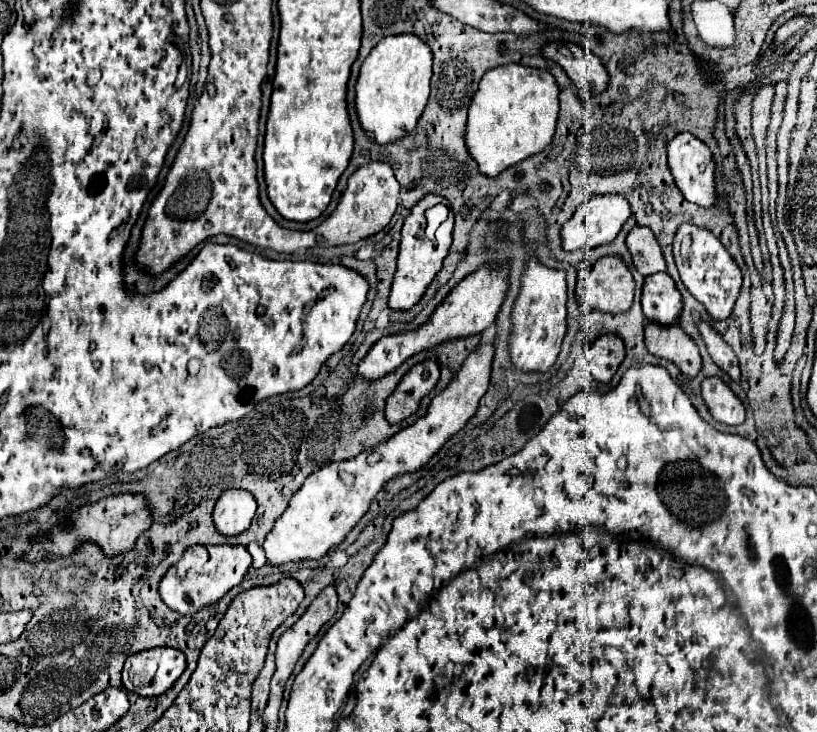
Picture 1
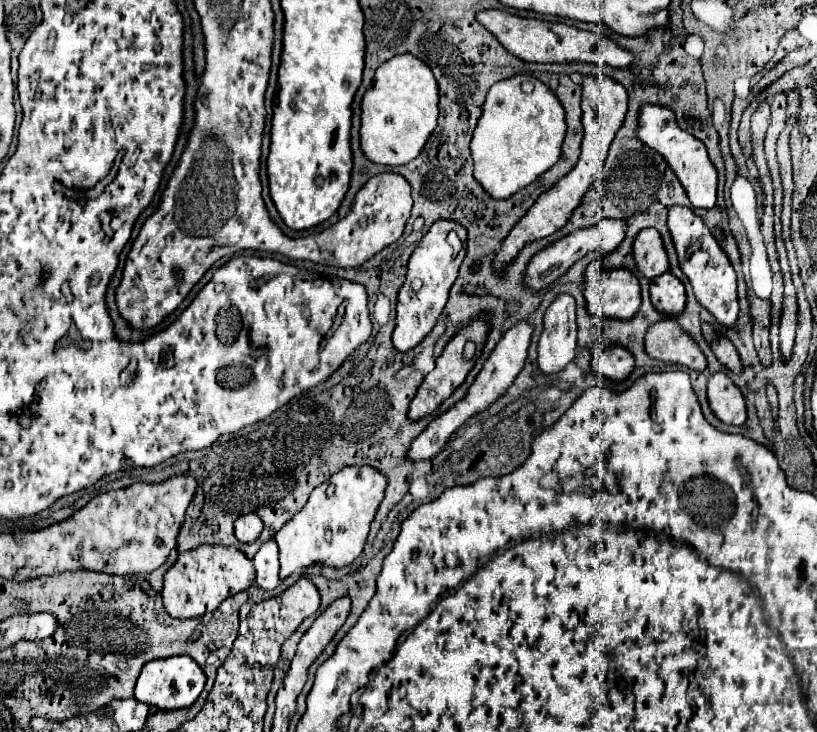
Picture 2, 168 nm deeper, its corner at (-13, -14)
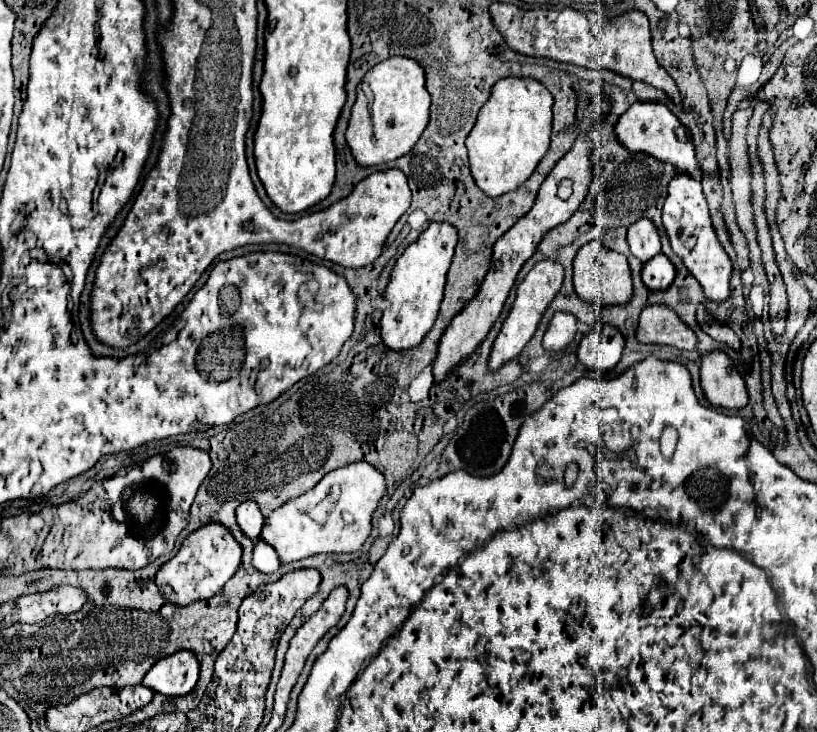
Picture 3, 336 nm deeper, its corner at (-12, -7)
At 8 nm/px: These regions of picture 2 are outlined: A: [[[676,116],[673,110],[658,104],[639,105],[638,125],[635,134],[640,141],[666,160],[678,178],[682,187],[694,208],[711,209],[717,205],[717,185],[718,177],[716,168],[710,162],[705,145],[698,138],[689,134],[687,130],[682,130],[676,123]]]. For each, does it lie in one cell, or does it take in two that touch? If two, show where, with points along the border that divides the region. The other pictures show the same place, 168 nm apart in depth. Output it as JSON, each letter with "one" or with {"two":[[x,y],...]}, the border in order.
{"A":"one"}

